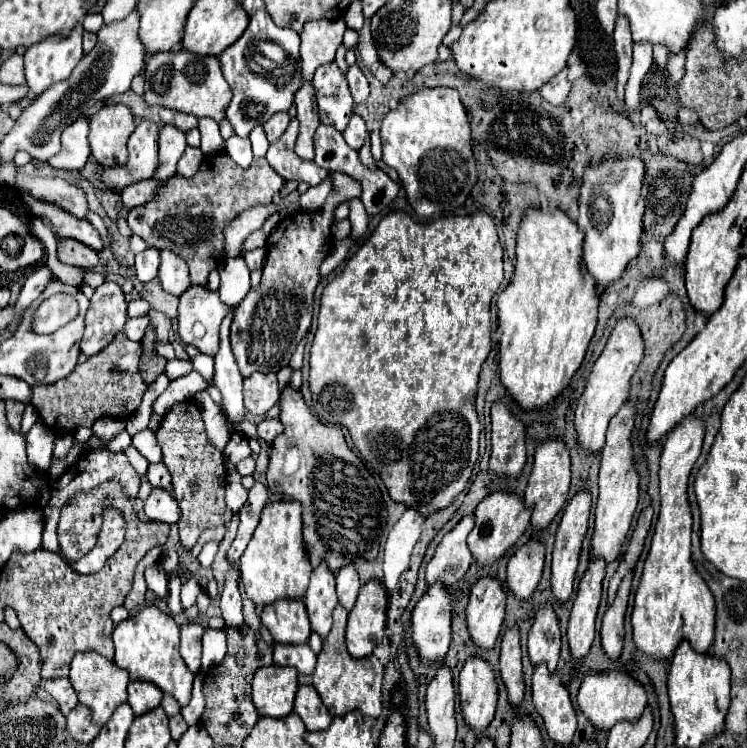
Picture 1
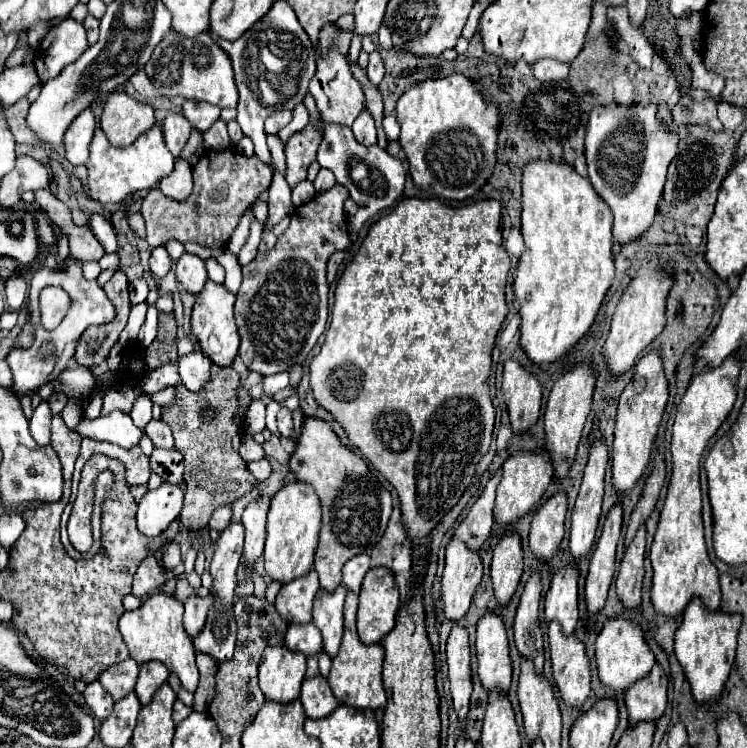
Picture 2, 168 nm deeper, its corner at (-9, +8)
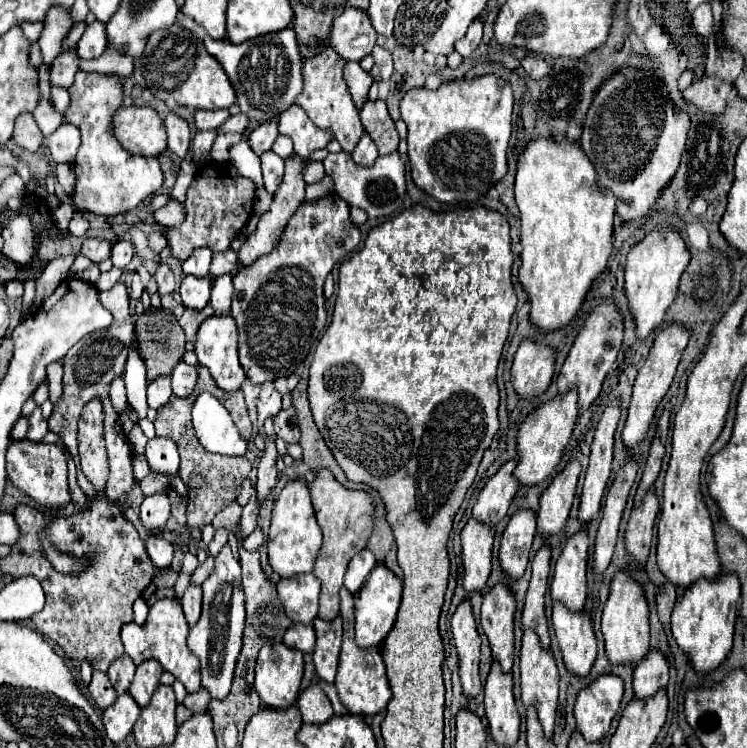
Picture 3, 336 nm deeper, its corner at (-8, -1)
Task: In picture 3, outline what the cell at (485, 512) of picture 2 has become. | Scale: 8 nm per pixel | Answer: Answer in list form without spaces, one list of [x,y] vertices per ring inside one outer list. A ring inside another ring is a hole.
[[[516,459],[506,461],[494,477],[486,483],[486,487],[480,491],[478,501],[472,509],[472,517],[480,523],[488,523],[490,527],[498,525],[500,519],[506,515],[516,491],[518,481],[512,477],[512,471],[516,467]]]

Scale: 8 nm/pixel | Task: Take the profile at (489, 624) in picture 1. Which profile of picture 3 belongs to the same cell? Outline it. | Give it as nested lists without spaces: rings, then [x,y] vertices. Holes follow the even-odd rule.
[[[520,509],[508,521],[500,539],[500,567],[510,579],[520,579],[528,565],[530,547],[536,535],[536,515],[534,511]]]

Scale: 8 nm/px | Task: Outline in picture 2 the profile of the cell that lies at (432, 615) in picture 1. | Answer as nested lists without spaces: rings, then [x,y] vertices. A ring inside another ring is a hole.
[[[451,540],[445,550],[443,570],[443,604],[445,614],[453,622],[461,620],[471,604],[471,598],[483,578],[483,560],[479,550],[471,550],[461,540]]]

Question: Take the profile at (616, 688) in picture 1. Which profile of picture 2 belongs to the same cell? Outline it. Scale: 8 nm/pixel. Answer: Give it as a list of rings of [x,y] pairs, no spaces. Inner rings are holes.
[[[625,614],[613,616],[603,624],[603,630],[597,636],[597,670],[599,670],[599,678],[615,692],[621,694],[625,692],[633,682],[645,678],[649,674],[649,670],[653,668],[655,656],[649,648],[649,644],[645,642],[645,632],[643,628],[629,620]]]

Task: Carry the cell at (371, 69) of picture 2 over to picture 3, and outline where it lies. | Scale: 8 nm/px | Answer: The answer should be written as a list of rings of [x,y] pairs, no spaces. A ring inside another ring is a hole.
[[[376,45],[374,51],[372,51],[372,57],[374,57],[374,65],[380,71],[382,81],[388,81],[390,75],[392,75],[392,55],[390,55],[390,51]]]

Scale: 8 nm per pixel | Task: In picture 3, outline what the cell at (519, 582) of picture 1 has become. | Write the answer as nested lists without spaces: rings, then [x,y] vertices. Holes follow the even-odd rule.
[[[572,461],[566,465],[562,473],[554,477],[554,481],[542,493],[540,509],[536,511],[536,529],[540,535],[550,537],[564,529],[574,501],[578,475],[580,475],[580,463]]]

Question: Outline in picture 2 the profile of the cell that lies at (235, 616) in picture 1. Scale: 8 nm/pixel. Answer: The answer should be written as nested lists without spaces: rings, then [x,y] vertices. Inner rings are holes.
[[[259,496],[257,500],[253,500],[241,518],[241,524],[245,528],[245,548],[243,548],[243,556],[245,556],[245,564],[249,568],[255,566],[257,558],[263,554],[263,546],[265,546],[265,524],[267,524],[267,512],[269,512],[269,504],[271,498],[269,496]]]

